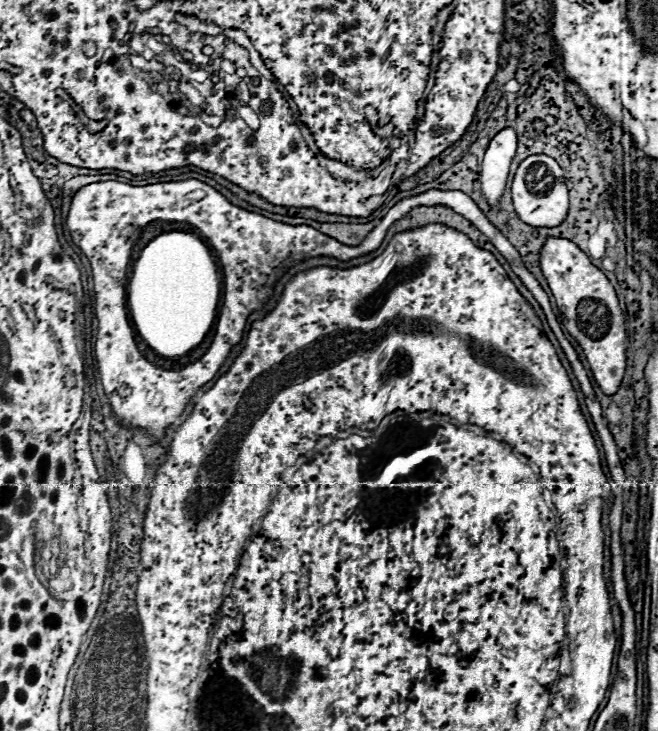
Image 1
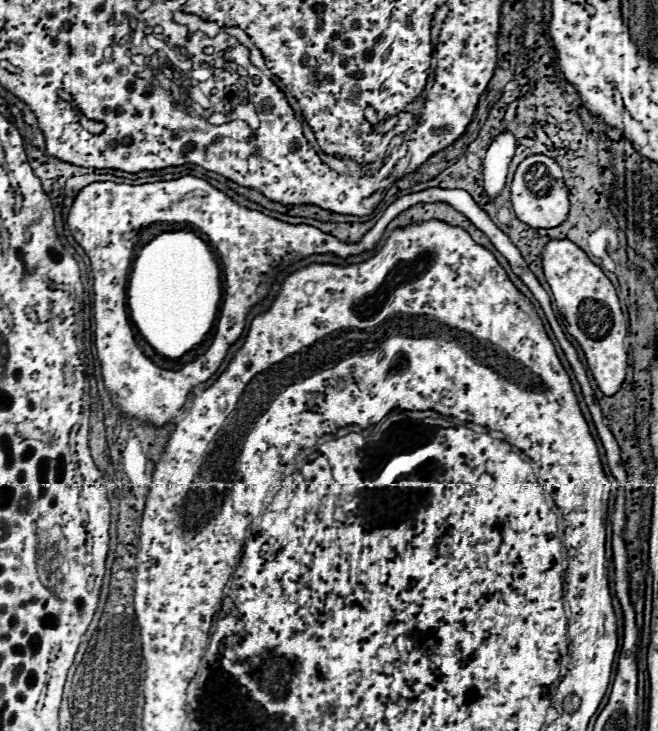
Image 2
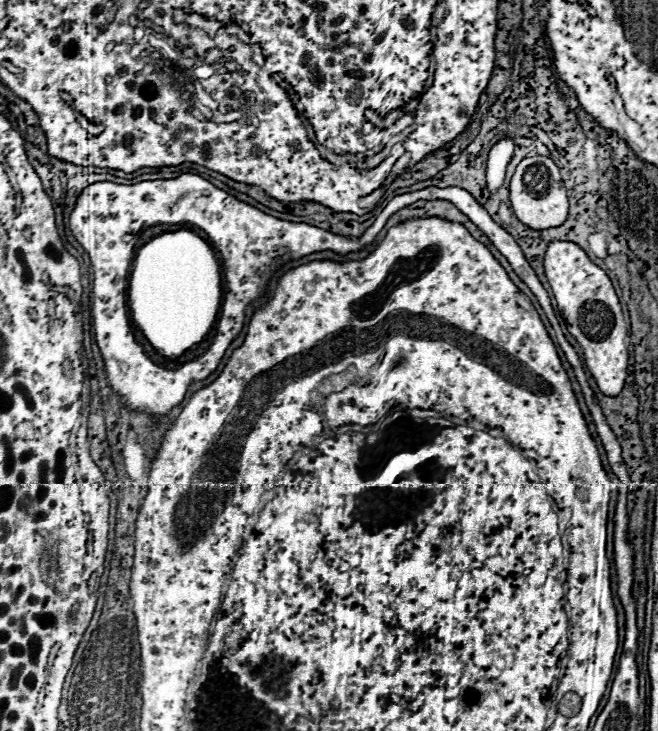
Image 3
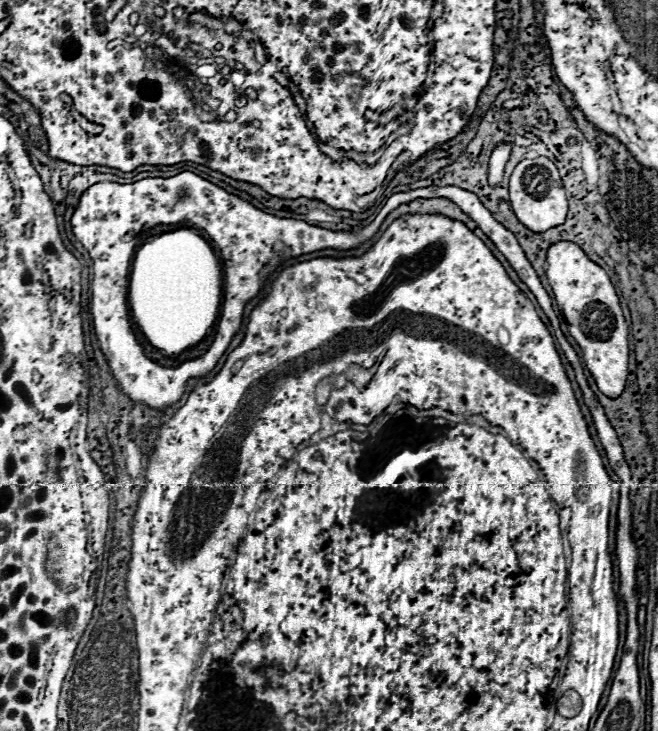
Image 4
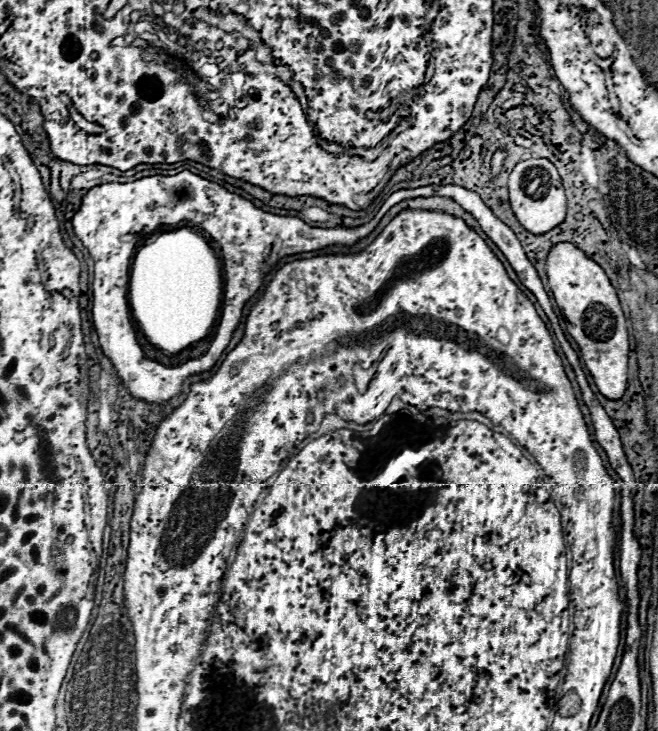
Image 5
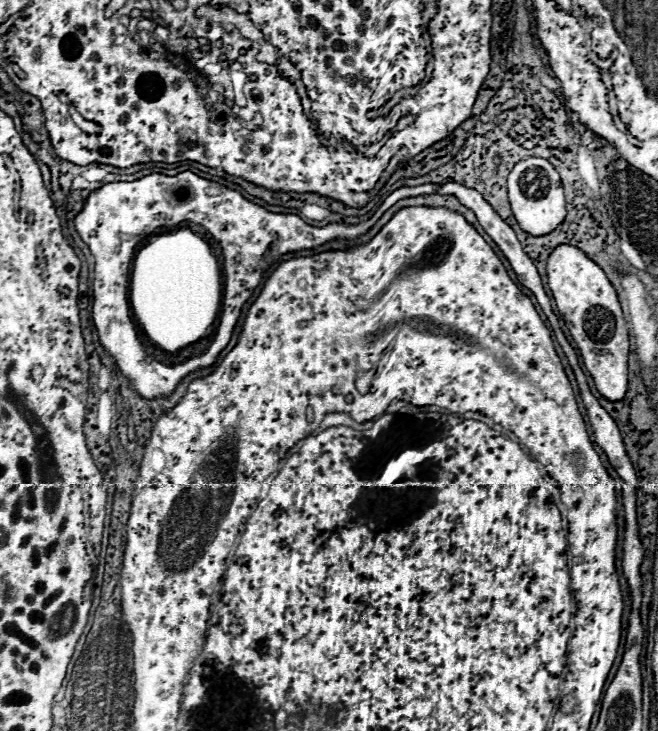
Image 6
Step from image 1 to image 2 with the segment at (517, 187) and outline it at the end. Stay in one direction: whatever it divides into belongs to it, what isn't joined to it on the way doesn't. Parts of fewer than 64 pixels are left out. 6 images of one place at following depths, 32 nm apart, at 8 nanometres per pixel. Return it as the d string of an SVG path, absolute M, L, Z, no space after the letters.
M534 154L522 160L512 178L510 194L516 216L524 220L524 224L528 224L530 228L556 228L568 216L568 190L564 186L562 172L560 166L548 156Z

